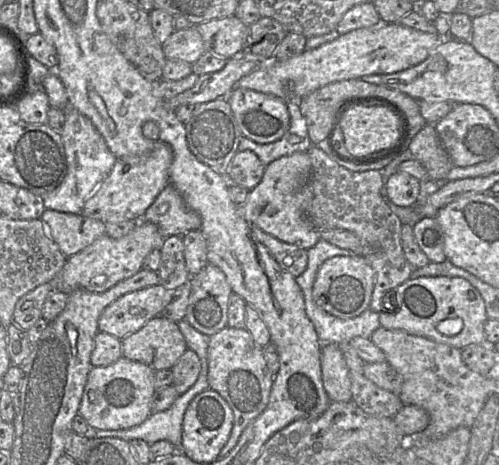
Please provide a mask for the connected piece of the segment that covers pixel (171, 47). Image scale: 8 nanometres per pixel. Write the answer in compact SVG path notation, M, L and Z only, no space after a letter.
M196 25L175 30L162 47L167 59L190 64L196 62L205 53L204 42Z

